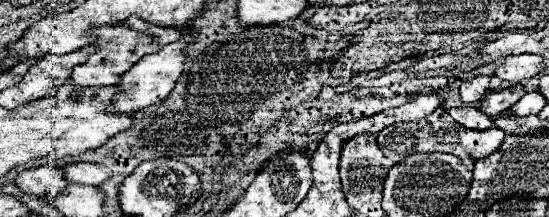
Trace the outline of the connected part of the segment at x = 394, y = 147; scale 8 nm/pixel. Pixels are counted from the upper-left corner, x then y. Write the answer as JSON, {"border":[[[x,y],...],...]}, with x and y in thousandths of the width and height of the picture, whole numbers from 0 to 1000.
{"border":[[[794,498],[783,544],[754,553],[754,562],[725,562],[714,581],[703,581],[689,627],[689,673],[699,700],[703,728],[710,728],[718,756],[729,756],[740,719],[758,710],[758,700],[816,700],[834,728],[860,728],[860,737],[878,737],[893,710],[900,710],[911,664],[918,654],[922,618],[907,590],[889,590],[878,608],[852,599],[845,581],[831,581],[823,544],[816,544],[816,516],[809,498]]]}

